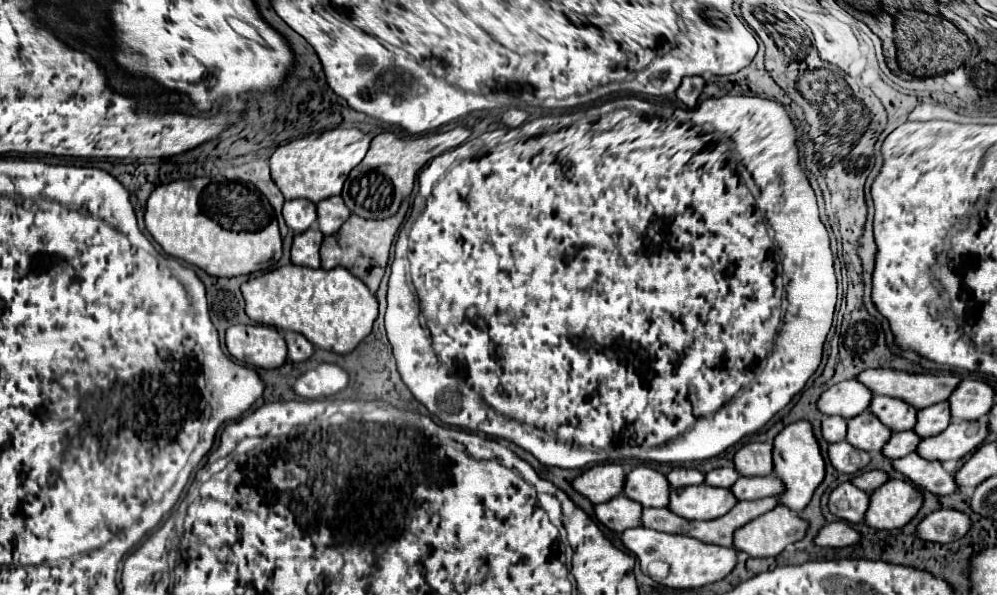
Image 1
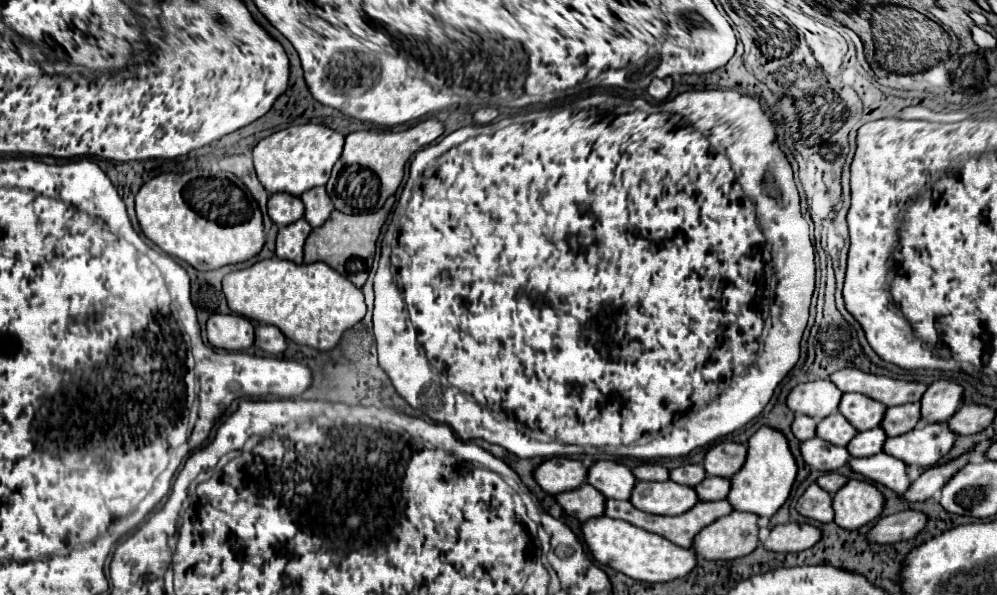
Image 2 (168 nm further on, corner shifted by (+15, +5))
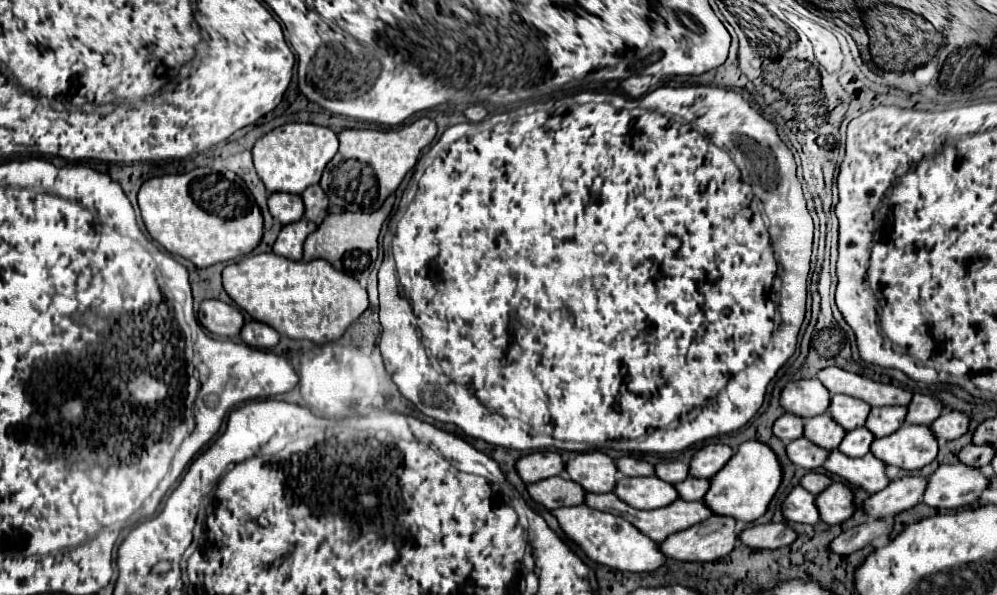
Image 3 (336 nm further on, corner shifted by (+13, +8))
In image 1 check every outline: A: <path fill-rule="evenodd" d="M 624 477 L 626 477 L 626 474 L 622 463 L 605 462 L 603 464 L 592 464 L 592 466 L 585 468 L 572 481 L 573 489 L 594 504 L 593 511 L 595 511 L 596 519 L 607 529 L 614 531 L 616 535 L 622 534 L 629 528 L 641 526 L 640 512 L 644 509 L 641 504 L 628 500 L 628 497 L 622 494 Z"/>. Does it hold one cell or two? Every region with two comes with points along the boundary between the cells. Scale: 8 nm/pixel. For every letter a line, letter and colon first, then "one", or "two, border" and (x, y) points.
A: two, border (621, 494), (619, 493), (608, 500), (594, 505)

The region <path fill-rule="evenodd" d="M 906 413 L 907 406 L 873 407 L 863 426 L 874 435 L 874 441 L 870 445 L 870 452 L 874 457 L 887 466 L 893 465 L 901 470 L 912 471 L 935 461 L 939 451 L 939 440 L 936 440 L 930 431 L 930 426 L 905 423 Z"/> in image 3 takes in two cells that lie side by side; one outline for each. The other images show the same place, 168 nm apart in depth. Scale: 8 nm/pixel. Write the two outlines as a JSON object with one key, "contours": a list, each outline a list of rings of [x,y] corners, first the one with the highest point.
{"contours":[[[[907,406],[873,407],[863,425],[874,438],[886,437],[897,431],[905,423]]],[[[904,423],[891,435],[874,438],[870,452],[887,466],[912,471],[935,461],[939,451],[938,443],[930,426]]]]}

